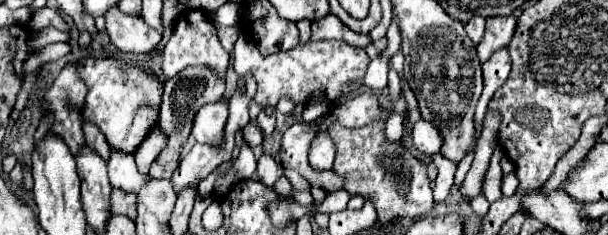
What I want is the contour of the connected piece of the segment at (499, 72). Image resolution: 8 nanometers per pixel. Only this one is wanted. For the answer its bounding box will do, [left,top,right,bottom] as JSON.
[476,48,510,136]

